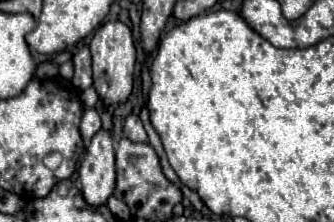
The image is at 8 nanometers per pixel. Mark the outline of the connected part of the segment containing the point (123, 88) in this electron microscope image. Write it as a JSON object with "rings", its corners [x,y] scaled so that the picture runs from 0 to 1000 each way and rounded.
{"rings":[[[356,90],[314,99],[278,153],[266,216],[272,216],[272,252],[278,252],[278,396],[290,405],[296,450],[314,477],[374,459],[398,405],[398,315],[404,315],[404,261],[410,261],[386,117]]]}

